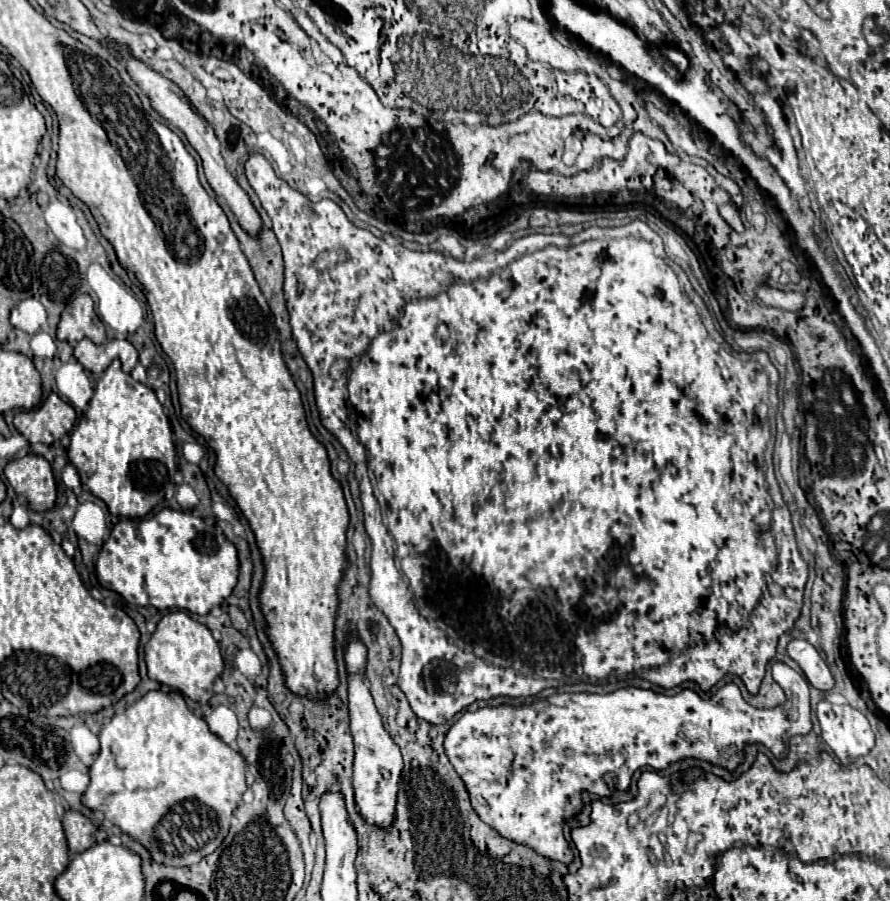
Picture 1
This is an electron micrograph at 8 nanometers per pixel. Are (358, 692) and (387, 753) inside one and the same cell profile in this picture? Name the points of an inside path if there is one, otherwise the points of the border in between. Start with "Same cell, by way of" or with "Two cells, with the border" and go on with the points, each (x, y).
Same cell, by way of (369, 723)

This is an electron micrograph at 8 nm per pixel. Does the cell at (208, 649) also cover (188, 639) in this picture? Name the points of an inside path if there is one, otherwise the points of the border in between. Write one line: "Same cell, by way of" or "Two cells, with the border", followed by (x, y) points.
Same cell, by way of (193, 649)

